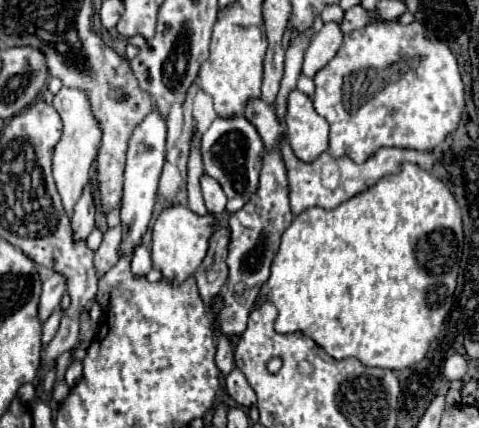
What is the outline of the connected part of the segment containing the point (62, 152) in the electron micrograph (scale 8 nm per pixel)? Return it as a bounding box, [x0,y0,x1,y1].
[52,88,100,216]

